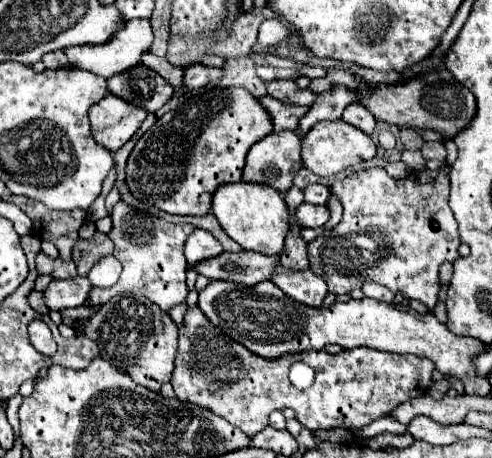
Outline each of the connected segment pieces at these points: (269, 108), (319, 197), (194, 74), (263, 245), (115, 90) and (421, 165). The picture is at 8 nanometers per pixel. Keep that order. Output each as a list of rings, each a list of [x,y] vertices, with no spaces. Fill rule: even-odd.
[[[269,95],[261,97],[259,103],[265,107],[265,111],[271,117],[273,123],[273,131],[283,131],[283,129],[291,129],[295,131],[295,125],[299,121],[299,117],[303,115],[303,111],[307,111],[309,107],[299,107],[299,105],[289,105],[289,103],[281,103]]]
[[[309,185],[303,189],[303,193],[305,193],[305,201],[315,205],[325,205],[329,199],[329,187],[325,185]]]
[[[195,63],[191,67],[187,67],[187,87],[189,89],[199,89],[199,87],[205,87],[207,83],[213,83],[213,81],[219,81],[221,77],[225,75],[225,69],[223,67],[207,67],[203,63]]]
[[[247,181],[219,185],[213,193],[211,213],[217,217],[223,231],[243,249],[259,251],[263,255],[279,255],[283,251],[285,235],[289,233],[289,209],[283,195],[271,185],[257,185]]]
[[[135,65],[123,73],[117,73],[115,77],[109,77],[107,91],[139,109],[145,109],[147,113],[161,109],[175,93],[175,89],[171,89],[163,77],[143,65]]]
[[[403,151],[401,161],[415,171],[427,169],[426,160],[419,151]]]

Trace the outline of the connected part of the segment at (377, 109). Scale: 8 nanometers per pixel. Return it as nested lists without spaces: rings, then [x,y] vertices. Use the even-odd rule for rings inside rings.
[[[441,67],[439,71],[425,73],[423,81],[411,79],[411,81],[397,83],[397,85],[383,85],[383,83],[373,85],[373,83],[367,83],[361,77],[353,75],[351,71],[329,69],[325,77],[311,79],[309,91],[319,95],[323,91],[329,91],[335,85],[347,85],[351,89],[357,89],[361,105],[365,105],[377,121],[385,121],[385,123],[391,123],[397,127],[435,129],[435,131],[441,131],[445,137],[451,137],[451,135],[455,135],[455,131],[463,129],[475,115],[475,97],[471,97],[471,91],[463,89],[463,85],[459,85],[451,77],[451,71],[445,67]],[[421,89],[423,89],[423,107],[421,107]]]

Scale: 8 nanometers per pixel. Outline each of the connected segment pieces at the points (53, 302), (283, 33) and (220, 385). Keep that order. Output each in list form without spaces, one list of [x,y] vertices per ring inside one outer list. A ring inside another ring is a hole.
[[[75,277],[67,281],[51,281],[43,291],[43,299],[49,311],[59,311],[63,307],[79,307],[85,303],[91,283],[87,277]]]
[[[265,19],[259,27],[259,39],[255,45],[255,51],[261,51],[265,45],[277,45],[291,37],[291,31],[287,25],[283,25],[279,19]]]
[[[199,307],[187,309],[183,327],[179,329],[179,351],[175,361],[175,377],[171,379],[173,391],[179,401],[193,403],[199,407],[209,409],[211,413],[227,419],[231,425],[239,427],[247,435],[255,435],[263,431],[269,425],[269,413],[277,411],[281,407],[291,407],[297,411],[299,423],[305,425],[311,431],[323,429],[331,431],[335,427],[343,429],[359,429],[369,425],[381,415],[391,413],[397,405],[425,395],[427,387],[431,385],[431,371],[435,369],[435,363],[427,357],[419,355],[397,355],[397,353],[379,353],[373,349],[353,349],[353,351],[341,351],[339,355],[329,353],[299,353],[295,357],[279,357],[275,361],[263,361],[261,357],[255,357],[251,351],[243,349],[237,341],[231,341],[221,329],[211,325],[207,317],[201,313]],[[293,361],[305,361],[315,371],[315,383],[299,391],[289,383],[289,367]]]

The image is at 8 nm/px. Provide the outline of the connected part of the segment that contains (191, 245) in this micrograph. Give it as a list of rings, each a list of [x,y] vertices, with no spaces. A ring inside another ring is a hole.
[[[195,229],[185,243],[185,259],[187,259],[187,287],[191,289],[195,285],[197,279],[197,263],[217,257],[221,255],[223,249],[219,245],[219,241],[215,241],[215,237],[211,237],[211,233],[203,231],[203,229]]]

